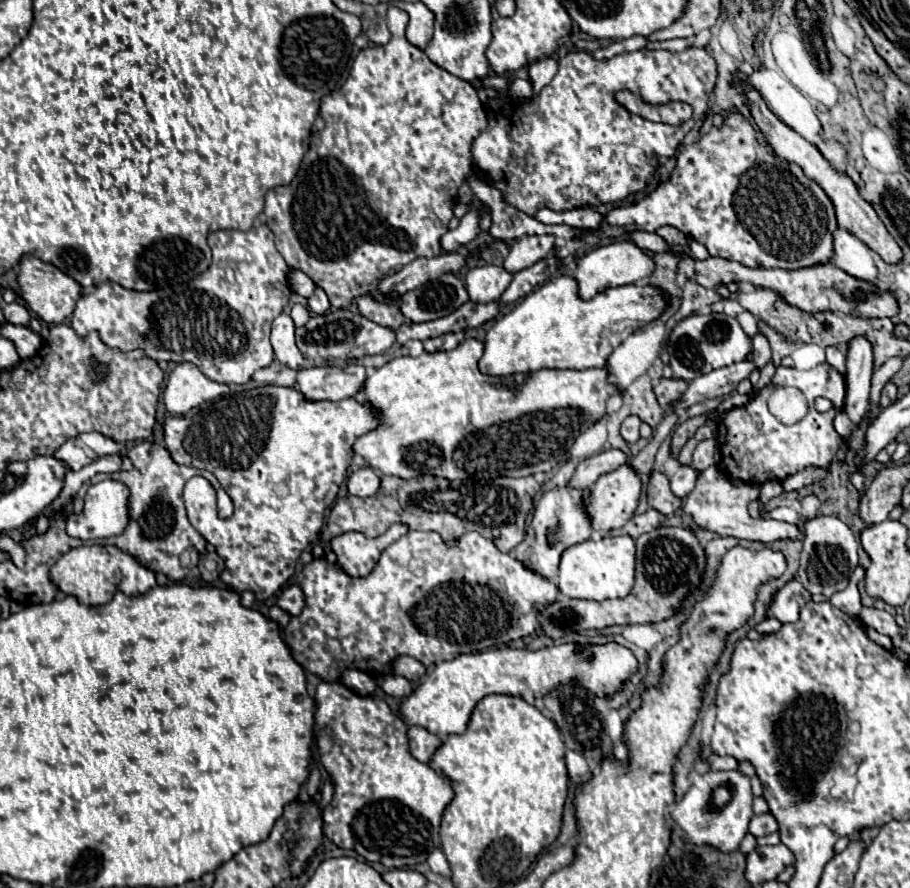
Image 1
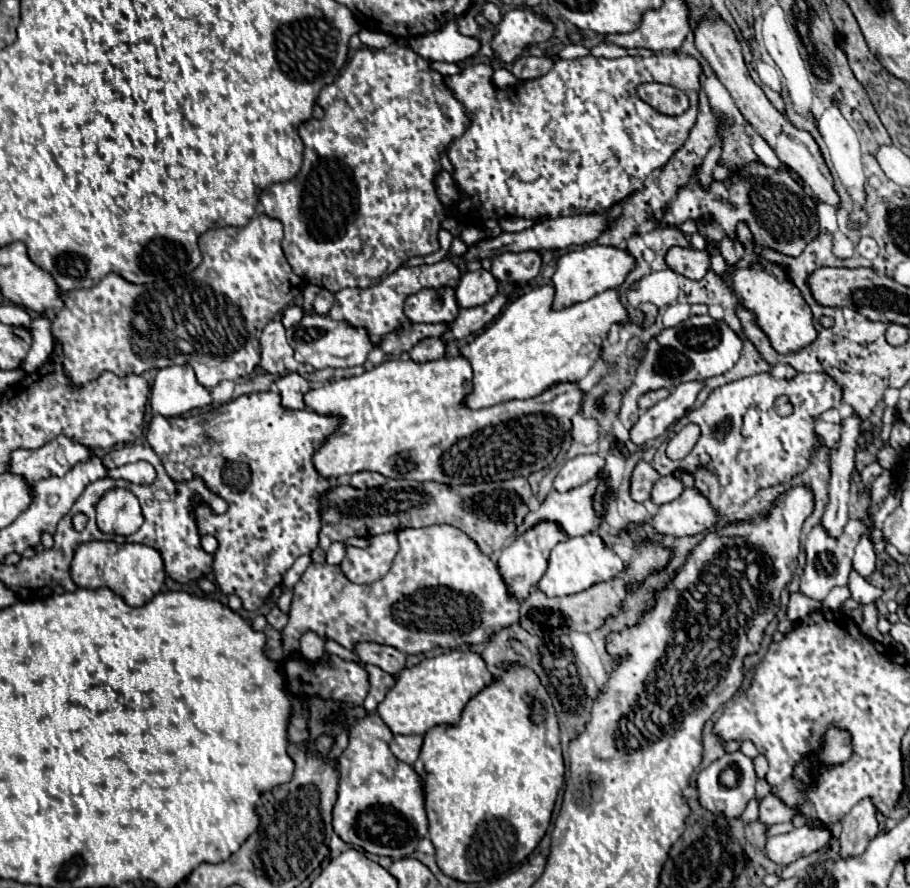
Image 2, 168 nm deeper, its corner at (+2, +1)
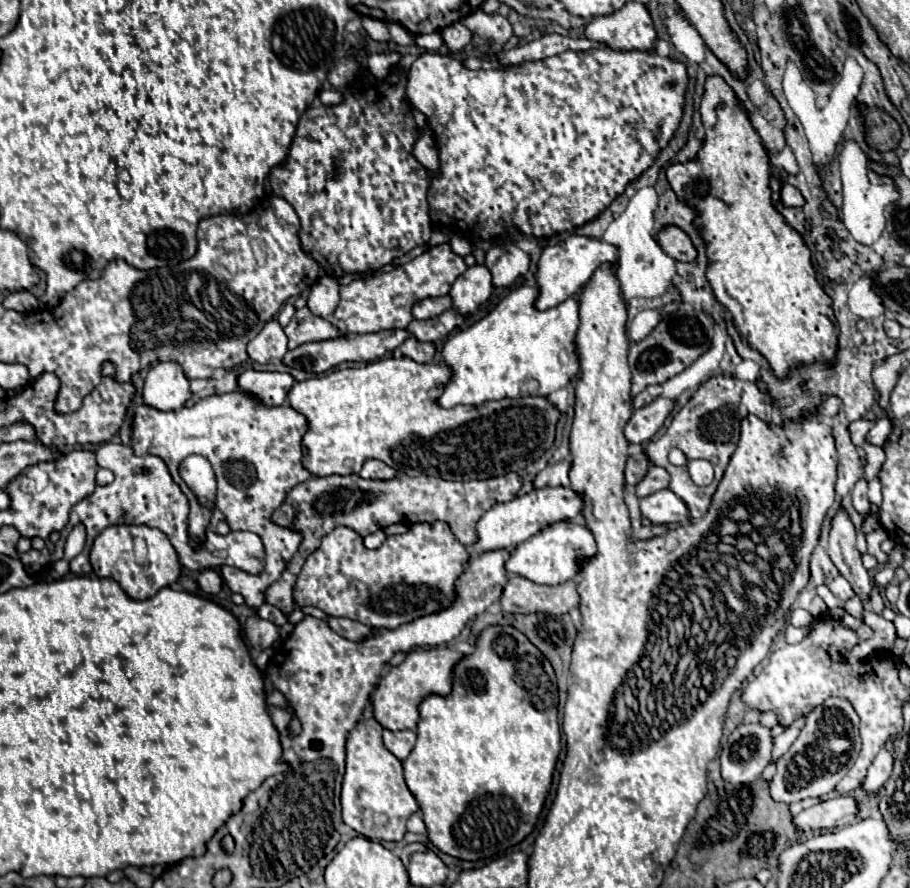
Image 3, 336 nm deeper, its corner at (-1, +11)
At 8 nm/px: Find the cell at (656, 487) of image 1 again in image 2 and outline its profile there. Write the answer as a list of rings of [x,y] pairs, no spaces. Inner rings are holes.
[[[640,460],[632,474],[632,488],[630,488],[632,498],[636,502],[648,502],[652,498],[652,488],[658,478],[660,478],[660,474],[648,462]]]

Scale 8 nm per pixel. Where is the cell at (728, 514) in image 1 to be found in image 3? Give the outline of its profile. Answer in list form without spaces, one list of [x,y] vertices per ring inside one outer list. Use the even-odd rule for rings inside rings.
[[[661,490],[641,498],[641,514],[653,524],[673,524],[685,522],[689,510],[685,508],[685,504],[681,504],[679,496],[669,490]]]

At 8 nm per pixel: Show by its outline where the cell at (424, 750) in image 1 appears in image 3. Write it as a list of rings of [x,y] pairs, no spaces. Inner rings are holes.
[[[383,730],[383,744],[385,748],[397,756],[401,762],[409,756],[409,752],[415,746],[415,732],[413,730],[401,730],[401,732],[391,732],[391,730]]]

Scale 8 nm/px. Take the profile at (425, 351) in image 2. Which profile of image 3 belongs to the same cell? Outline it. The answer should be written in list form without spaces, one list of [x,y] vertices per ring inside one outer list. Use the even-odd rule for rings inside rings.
[[[407,338],[403,344],[401,344],[401,352],[403,356],[419,362],[419,364],[427,364],[433,360],[433,354],[435,354],[435,346],[425,342],[421,344],[419,340],[413,340],[413,338]]]

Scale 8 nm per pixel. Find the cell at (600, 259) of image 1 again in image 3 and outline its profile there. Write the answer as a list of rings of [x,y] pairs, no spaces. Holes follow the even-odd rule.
[[[573,234],[567,240],[557,242],[555,246],[547,246],[543,250],[539,262],[537,262],[539,294],[535,300],[535,308],[537,310],[549,310],[549,308],[561,304],[563,300],[575,296],[587,284],[587,280],[593,276],[597,266],[603,262],[617,264],[617,248],[613,248],[611,244],[605,244],[601,240],[595,240],[595,238]]]

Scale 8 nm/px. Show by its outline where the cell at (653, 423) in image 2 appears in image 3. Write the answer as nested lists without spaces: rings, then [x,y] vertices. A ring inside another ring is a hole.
[[[657,398],[655,402],[647,404],[633,412],[631,420],[625,426],[625,436],[629,444],[643,444],[651,440],[651,436],[663,426],[667,414],[671,412],[673,402],[667,398]]]

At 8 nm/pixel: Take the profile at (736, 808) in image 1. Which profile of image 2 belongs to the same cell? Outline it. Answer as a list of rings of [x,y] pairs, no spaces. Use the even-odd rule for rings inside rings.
[[[740,750],[734,754],[724,754],[722,758],[718,758],[716,762],[712,762],[708,768],[704,768],[698,778],[696,778],[696,790],[698,790],[698,804],[712,812],[714,816],[726,816],[726,818],[740,818],[740,814],[746,810],[748,800],[752,800],[754,796],[754,784],[756,784],[756,774],[754,774],[754,766],[752,760],[748,756],[744,756]],[[726,768],[734,768],[738,774],[738,786],[736,788],[724,788],[718,782],[718,776],[722,770]]]

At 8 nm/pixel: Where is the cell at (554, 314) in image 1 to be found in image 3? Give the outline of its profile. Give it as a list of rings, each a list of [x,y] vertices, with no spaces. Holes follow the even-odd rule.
[[[535,286],[511,290],[485,318],[453,332],[441,350],[441,362],[451,368],[451,378],[437,404],[453,408],[457,404],[483,404],[501,398],[547,396],[567,386],[579,372],[575,354],[575,334],[579,326],[579,304],[567,298],[545,312],[533,308]]]

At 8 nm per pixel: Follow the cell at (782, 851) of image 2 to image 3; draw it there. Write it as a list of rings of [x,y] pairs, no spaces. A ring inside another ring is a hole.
[[[837,796],[817,806],[811,806],[795,816],[795,824],[799,830],[835,830],[855,822],[859,812],[859,804],[853,796]]]

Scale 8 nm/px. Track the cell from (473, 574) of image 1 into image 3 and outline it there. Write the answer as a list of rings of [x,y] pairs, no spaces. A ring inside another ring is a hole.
[[[441,522],[413,524],[405,534],[389,536],[377,550],[365,548],[363,538],[355,530],[339,526],[327,534],[321,546],[305,560],[297,576],[293,598],[299,606],[315,606],[325,614],[351,618],[369,628],[397,628],[417,616],[447,608],[453,602],[453,584],[465,570],[465,562],[469,562],[469,552],[463,544],[453,540],[453,532]]]

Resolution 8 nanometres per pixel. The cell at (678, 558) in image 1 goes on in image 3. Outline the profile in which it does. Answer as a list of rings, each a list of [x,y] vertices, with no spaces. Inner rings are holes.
[[[509,576],[501,592],[501,610],[513,614],[529,612],[565,614],[577,606],[579,600],[573,580],[567,580],[557,586],[543,586],[521,576]]]

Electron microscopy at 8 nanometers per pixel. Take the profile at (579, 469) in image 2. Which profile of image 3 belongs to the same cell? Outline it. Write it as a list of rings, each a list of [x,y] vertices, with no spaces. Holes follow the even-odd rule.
[[[569,460],[557,462],[541,470],[533,480],[533,488],[543,488],[543,486],[551,486],[551,488],[569,486]]]

